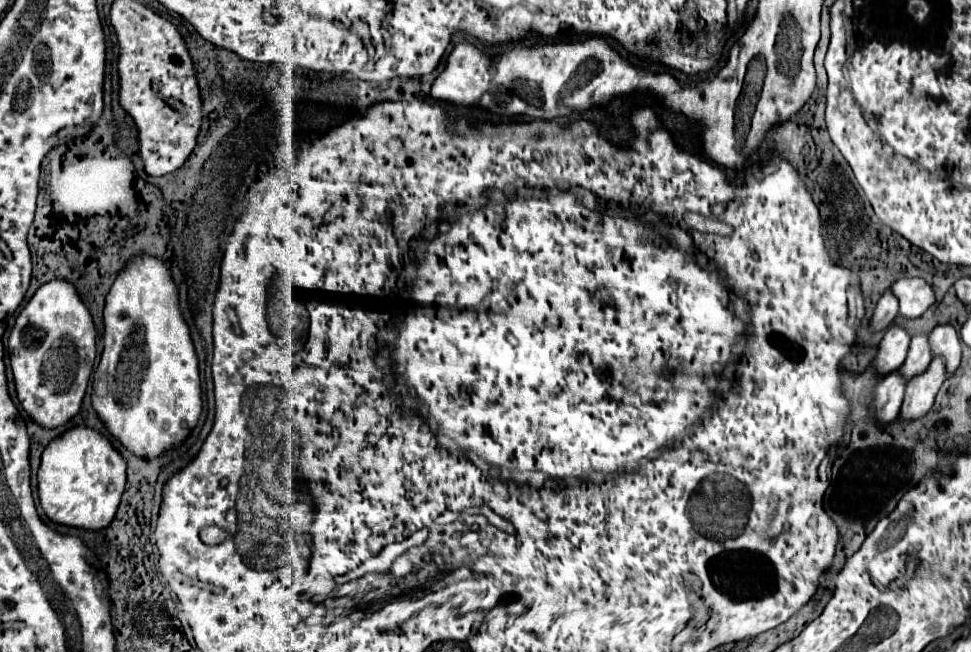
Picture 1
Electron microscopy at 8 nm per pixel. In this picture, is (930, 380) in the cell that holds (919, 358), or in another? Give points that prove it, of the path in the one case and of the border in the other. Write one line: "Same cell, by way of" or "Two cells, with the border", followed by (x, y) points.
Two cells, with the border (906, 384), (910, 383), (911, 379), (914, 379), (915, 377), (922, 375), (927, 370), (927, 367), (931, 364), (932, 360)

